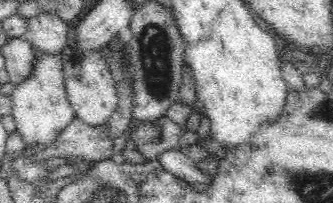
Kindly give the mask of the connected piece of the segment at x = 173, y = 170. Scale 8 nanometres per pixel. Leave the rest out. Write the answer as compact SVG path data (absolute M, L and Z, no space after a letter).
M179 149L165 150L165 152L159 154L157 160L166 170L169 177L183 179L187 181L191 187L196 183L211 183L212 177L202 172L197 164Z

